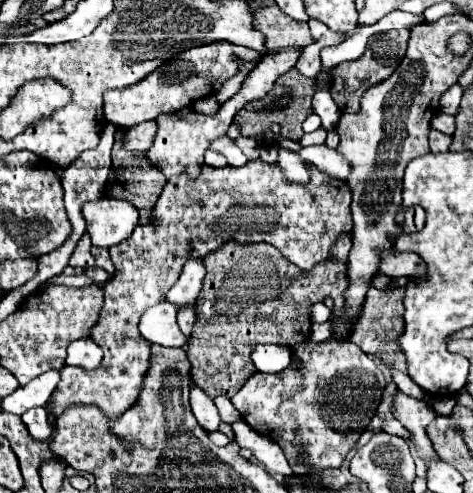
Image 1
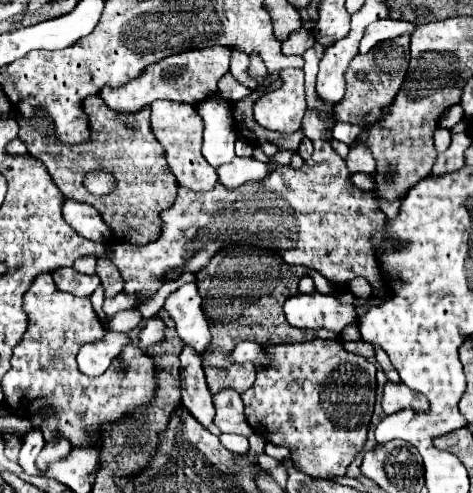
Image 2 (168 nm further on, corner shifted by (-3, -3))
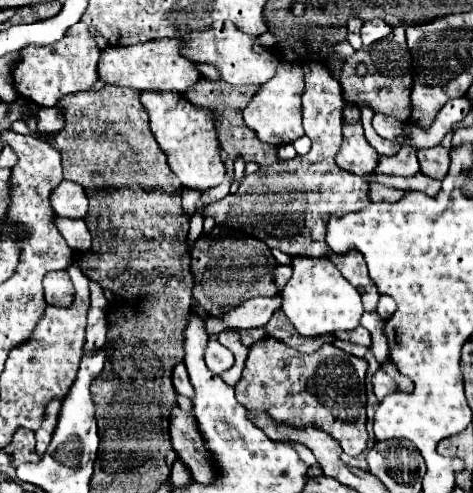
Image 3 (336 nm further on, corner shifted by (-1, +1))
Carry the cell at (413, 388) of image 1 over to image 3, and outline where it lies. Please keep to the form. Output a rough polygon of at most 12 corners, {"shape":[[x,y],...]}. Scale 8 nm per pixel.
{"shape":[[364,327],[336,331],[342,341],[370,347],[370,333]]}

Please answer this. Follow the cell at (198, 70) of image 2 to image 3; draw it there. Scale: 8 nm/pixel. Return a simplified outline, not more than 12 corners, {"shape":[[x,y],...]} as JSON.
{"shape":[[178,39],[106,47],[98,77],[184,93],[200,79]]}

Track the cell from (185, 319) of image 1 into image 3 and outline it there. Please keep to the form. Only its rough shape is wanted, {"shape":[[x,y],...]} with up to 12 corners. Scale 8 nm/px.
{"shape":[[178,363],[172,371],[176,393],[192,397],[186,365]]}

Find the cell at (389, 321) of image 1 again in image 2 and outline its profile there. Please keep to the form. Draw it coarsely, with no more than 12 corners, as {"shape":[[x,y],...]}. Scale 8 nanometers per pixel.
{"shape":[[348,341],[344,347],[366,359],[376,355],[374,345],[366,341]]}

